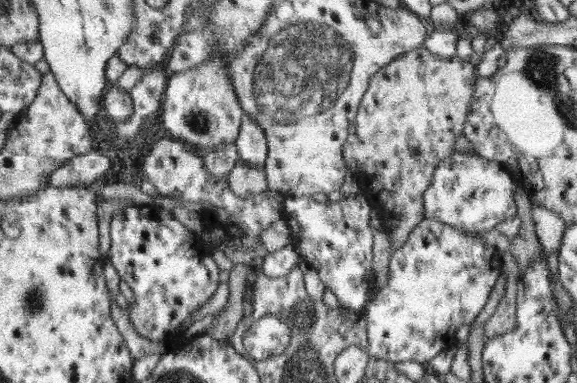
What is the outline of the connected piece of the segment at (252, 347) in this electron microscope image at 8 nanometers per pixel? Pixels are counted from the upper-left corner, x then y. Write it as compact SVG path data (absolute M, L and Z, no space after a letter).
M265 315L252 323L243 339L250 356L265 360L283 354L291 344L291 336L291 327L279 315Z

